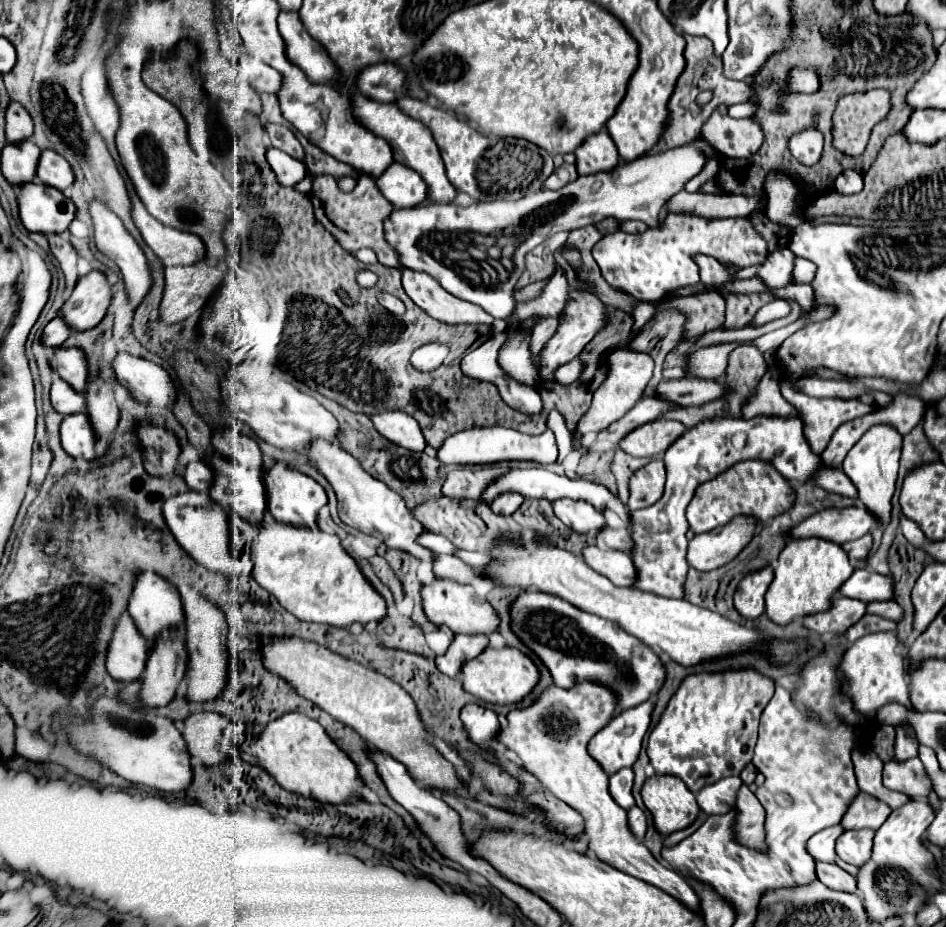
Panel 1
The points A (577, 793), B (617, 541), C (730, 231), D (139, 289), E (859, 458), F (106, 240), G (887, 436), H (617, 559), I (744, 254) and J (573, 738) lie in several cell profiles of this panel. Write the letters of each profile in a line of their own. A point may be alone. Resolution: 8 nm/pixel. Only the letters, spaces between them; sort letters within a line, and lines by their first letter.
A J
B
C I
D F
E G
H

